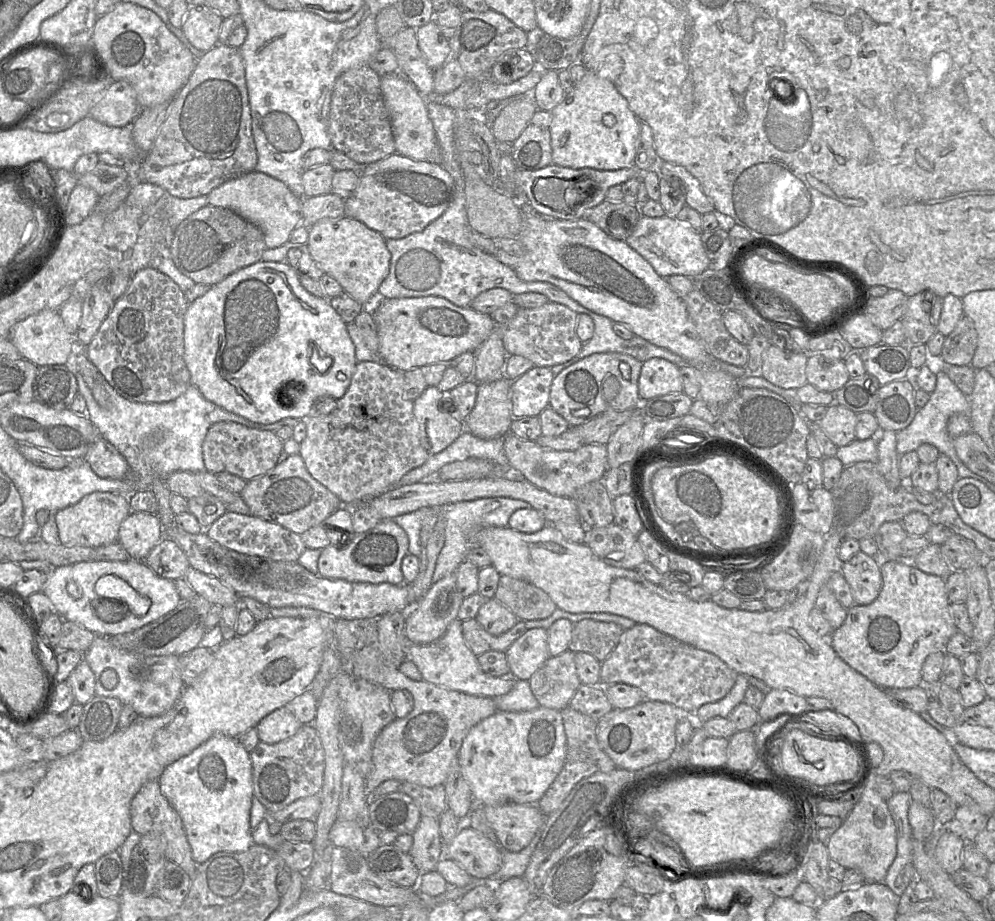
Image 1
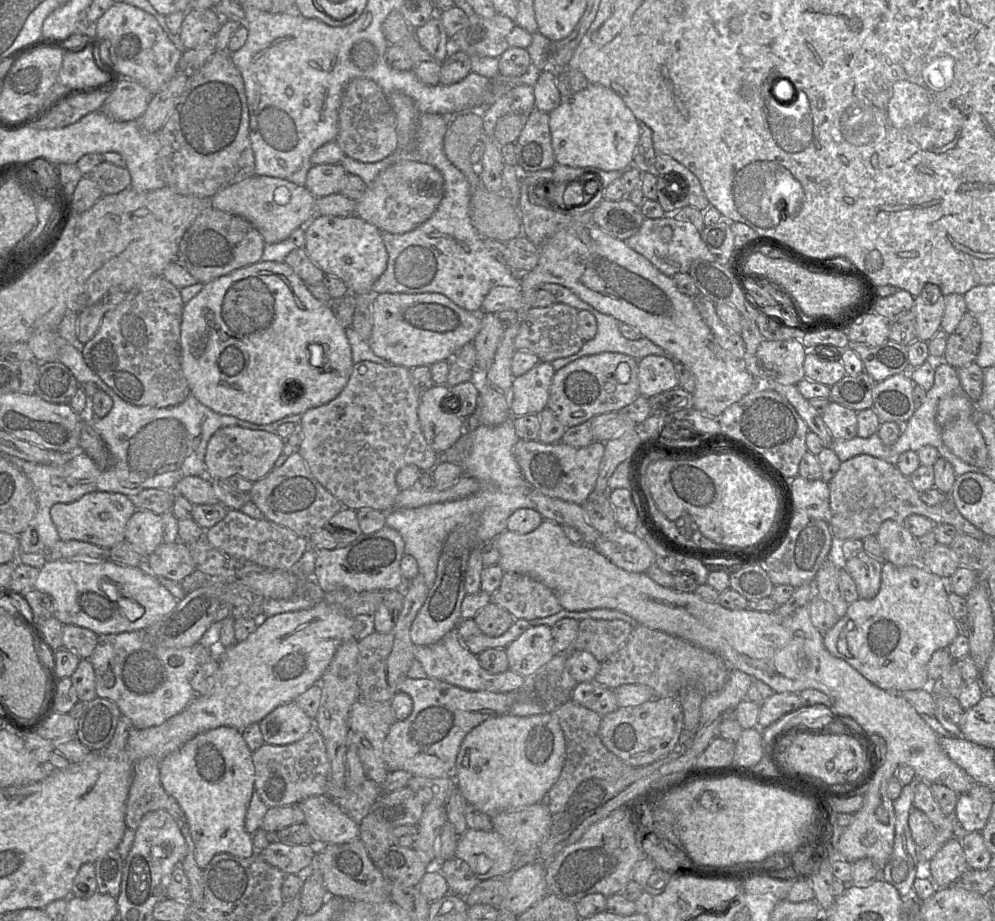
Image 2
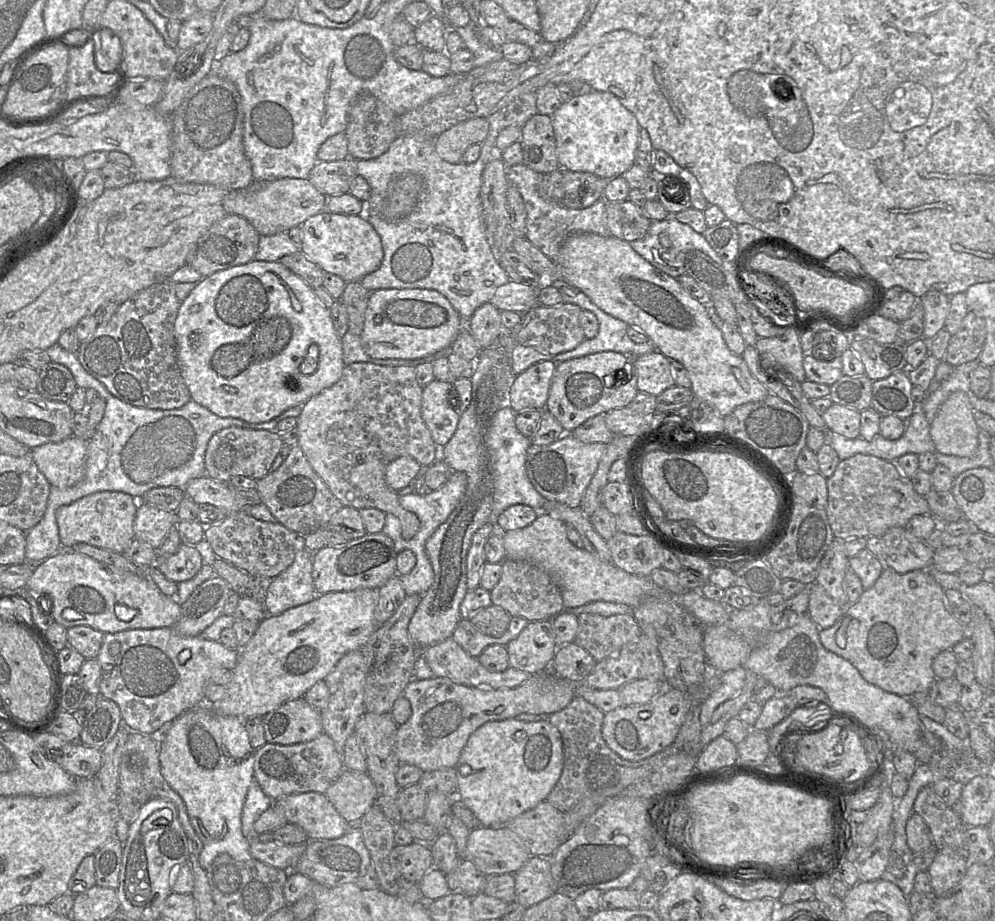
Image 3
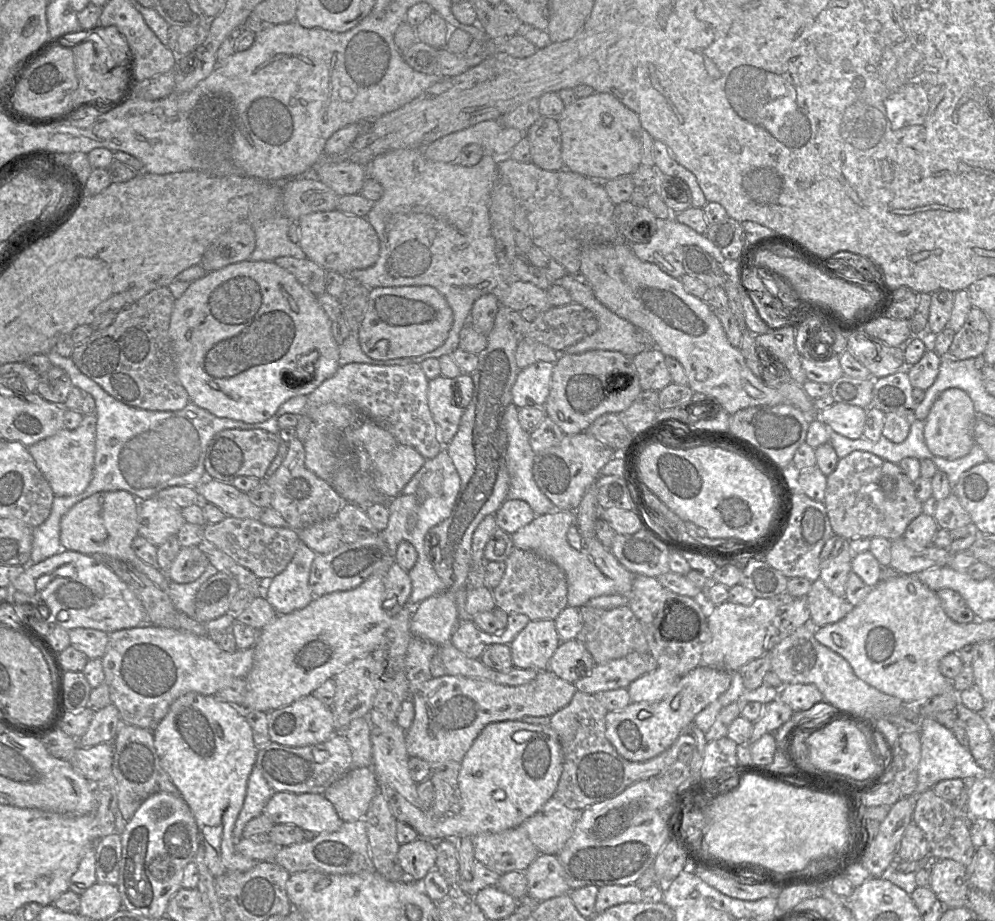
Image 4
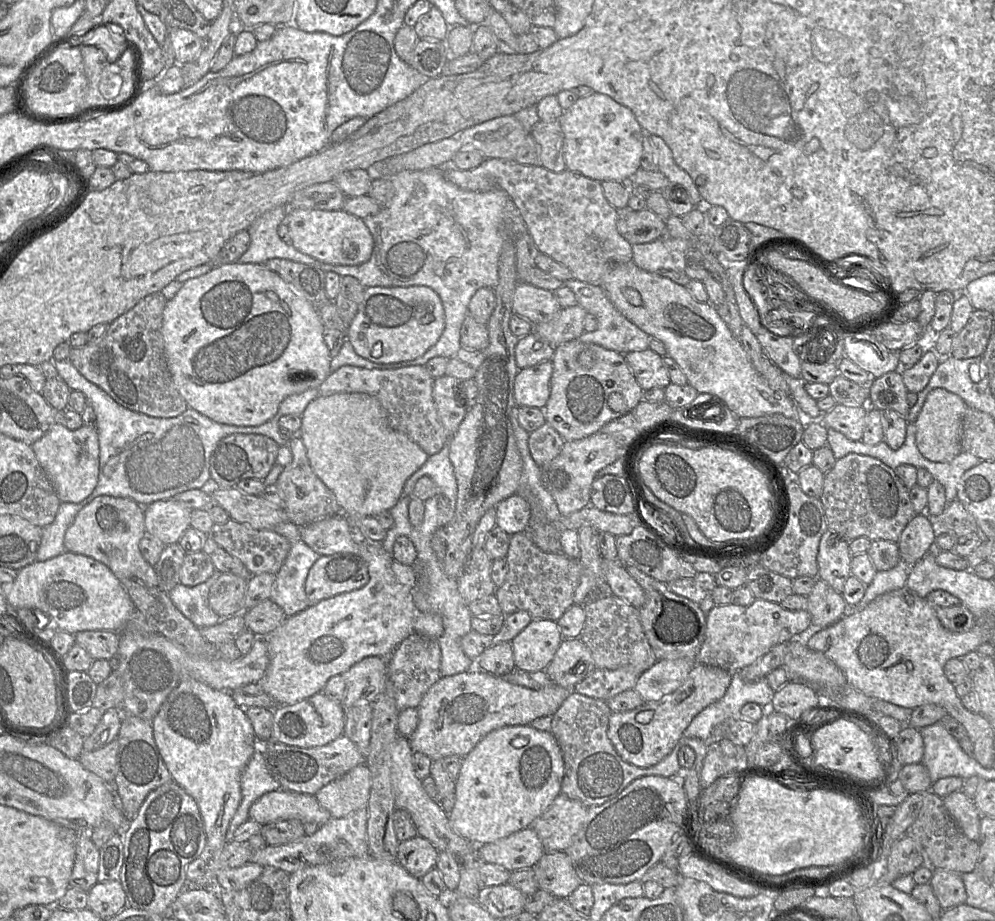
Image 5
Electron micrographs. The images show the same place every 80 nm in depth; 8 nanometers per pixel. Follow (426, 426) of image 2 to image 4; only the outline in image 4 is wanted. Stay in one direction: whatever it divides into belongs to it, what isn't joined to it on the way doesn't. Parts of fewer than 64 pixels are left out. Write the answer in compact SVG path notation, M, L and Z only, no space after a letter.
M440 375L428 384L428 406L443 446L448 445L456 435L464 412L453 402L455 399L458 403L460 398L456 388L456 392L452 392L454 383L455 380Z

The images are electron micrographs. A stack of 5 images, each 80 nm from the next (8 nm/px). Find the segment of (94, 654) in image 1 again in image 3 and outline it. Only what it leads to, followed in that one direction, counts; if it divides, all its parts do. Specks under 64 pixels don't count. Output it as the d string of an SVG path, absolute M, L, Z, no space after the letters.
M172 627L130 629L116 633L104 633L103 642L96 659L101 666L99 693L114 701L120 709L122 726L131 731L152 734L164 724L170 724L183 712L205 700L204 688L214 671L232 670L238 660L239 650L230 650L219 641L201 636L182 636Z

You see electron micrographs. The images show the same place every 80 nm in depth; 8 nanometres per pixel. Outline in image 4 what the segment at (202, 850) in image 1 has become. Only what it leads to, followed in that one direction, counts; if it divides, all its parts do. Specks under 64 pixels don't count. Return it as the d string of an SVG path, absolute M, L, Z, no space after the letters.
M189 692L171 704L166 716L153 731L153 736L162 768L179 790L195 818L200 842L204 846L206 865L211 874L218 877L227 871L246 872L261 862L238 853L233 838L234 824L243 806L247 781L255 765L259 748L253 741L252 729L245 713L215 695Z

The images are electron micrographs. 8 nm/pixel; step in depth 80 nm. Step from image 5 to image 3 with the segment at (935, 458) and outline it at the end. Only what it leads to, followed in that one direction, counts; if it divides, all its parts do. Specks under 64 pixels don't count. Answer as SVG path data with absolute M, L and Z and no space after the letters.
M956 391L940 406L930 426L936 451L957 457L972 457L979 445L979 431L974 409L963 391Z

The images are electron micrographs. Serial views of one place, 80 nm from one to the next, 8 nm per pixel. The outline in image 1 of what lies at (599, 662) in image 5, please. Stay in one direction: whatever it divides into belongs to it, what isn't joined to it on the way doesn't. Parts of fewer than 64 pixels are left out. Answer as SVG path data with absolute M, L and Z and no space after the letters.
M584 619L573 624L569 650L585 652L603 662L616 648L624 629L611 622Z

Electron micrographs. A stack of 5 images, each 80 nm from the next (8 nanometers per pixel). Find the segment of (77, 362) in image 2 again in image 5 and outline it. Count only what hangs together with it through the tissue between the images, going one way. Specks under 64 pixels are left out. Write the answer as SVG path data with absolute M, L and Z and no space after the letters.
M52 357L50 361L71 391L81 391L94 409L99 441L99 478L90 496L80 503L61 502L54 521L42 528L42 539L36 555L38 562L66 551L64 537L67 529L78 512L98 496L131 498L145 507L156 501L171 499L179 493L204 487L211 478L211 455L219 441L229 435L259 434L273 439L280 447L289 447L290 440L280 435L280 418L288 414L301 417L308 404L319 397L319 388L288 396L280 404L276 415L260 426L217 423L189 407L177 417L160 418L121 406L104 390L87 380L69 359L58 361Z

